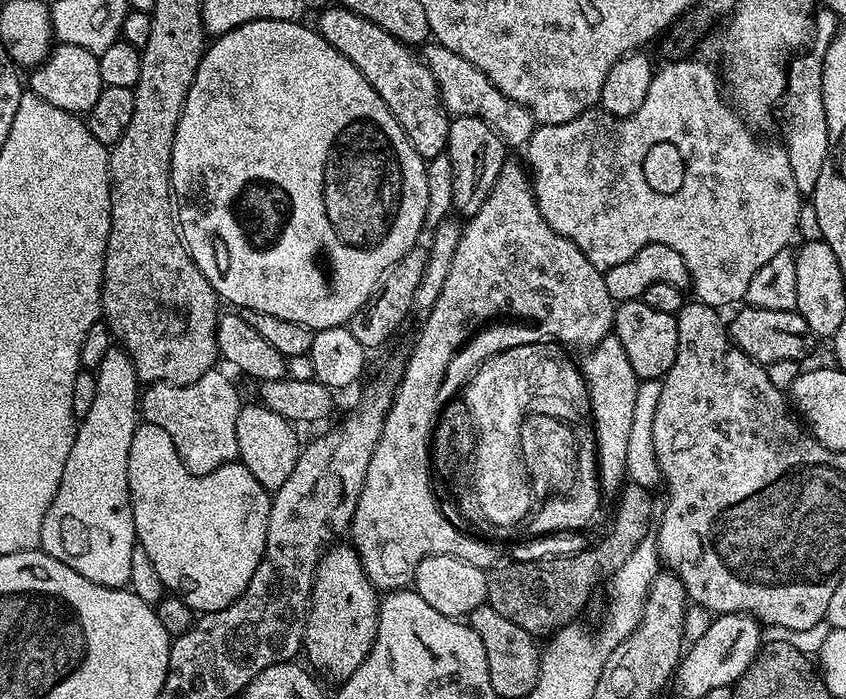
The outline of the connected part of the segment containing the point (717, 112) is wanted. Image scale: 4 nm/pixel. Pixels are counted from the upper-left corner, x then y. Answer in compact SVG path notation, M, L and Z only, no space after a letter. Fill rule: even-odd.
M676 58L671 62L672 64L668 64L665 68L657 67L655 69L652 81L650 82L650 90L646 90L646 99L642 102L642 106L638 106L638 110L634 110L634 114L630 114L629 116L621 116L617 118L614 114L610 114L609 112L604 111L603 108L597 106L595 108L587 108L585 112L582 114L578 114L578 118L570 118L570 122L558 122L557 124L541 124L537 126L534 130L534 134L531 138L528 139L528 143L526 145L526 153L528 152L528 160L526 159L527 167L530 169L530 175L532 177L532 189L534 190L534 194L536 195L536 201L538 202L538 210L542 214L542 218L546 218L546 222L554 229L558 234L562 234L563 236L568 236L574 242L574 246L578 246L578 250L582 250L582 254L586 254L586 258L590 258L590 262L594 262L594 266L601 270L607 270L609 268L613 268L614 266L618 266L618 262L626 262L626 258L634 258L634 254L638 254L638 250L642 250L642 246L650 246L651 244L657 244L658 246L671 246L672 249L675 250L677 254L682 254L682 262L686 262L686 270L690 270L690 278L692 279L692 283L690 285L690 292L693 292L695 299L699 301L701 304L708 304L710 307L717 310L724 310L724 307L727 304L736 304L739 305L741 301L745 299L747 294L747 288L750 286L751 279L754 278L754 274L756 274L760 267L764 266L766 262L769 262L770 258L774 258L779 251L787 249L789 245L792 243L791 240L797 239L797 226L798 226L798 216L800 205L802 203L802 193L798 190L798 185L794 182L794 173L790 170L790 158L788 157L788 149L781 146L779 143L776 144L763 144L762 141L759 140L758 137L755 136L754 133L751 132L753 129L749 127L746 123L743 116L740 115L739 112L736 111L735 107L726 99L725 93L722 91L721 81L718 79L717 73L716 76L711 72L710 69L707 68L706 65L703 64L700 60L692 60L693 58ZM656 116L660 116L662 120L674 120L674 124L684 124L686 126L686 132L688 134L694 134L694 138L710 138L710 142L704 142L704 146L708 148L708 184L706 184L706 190L704 192L696 192L698 188L694 188L694 186L686 186L686 190L682 190L676 198L674 196L656 196L654 192L650 192L648 188L646 188L646 184L644 184L644 180L640 178L640 172L636 174L638 176L638 182L640 182L640 188L644 188L644 192L638 192L638 194L628 194L628 178L626 178L626 174L624 174L624 170L622 170L622 154L628 150L628 134L632 134L632 132L656 132L652 126L656 126L656 124L648 124L648 122L642 122L642 120L656 120Z

